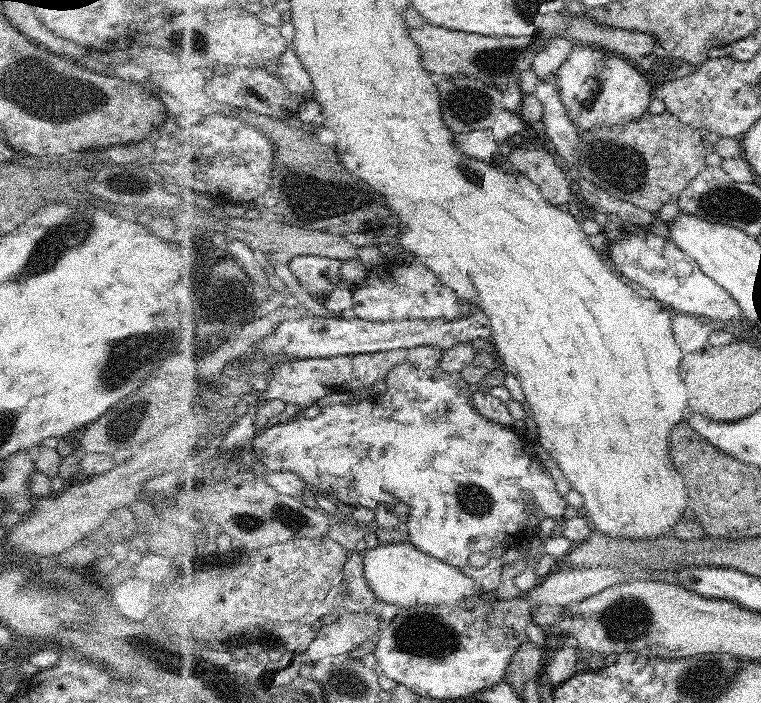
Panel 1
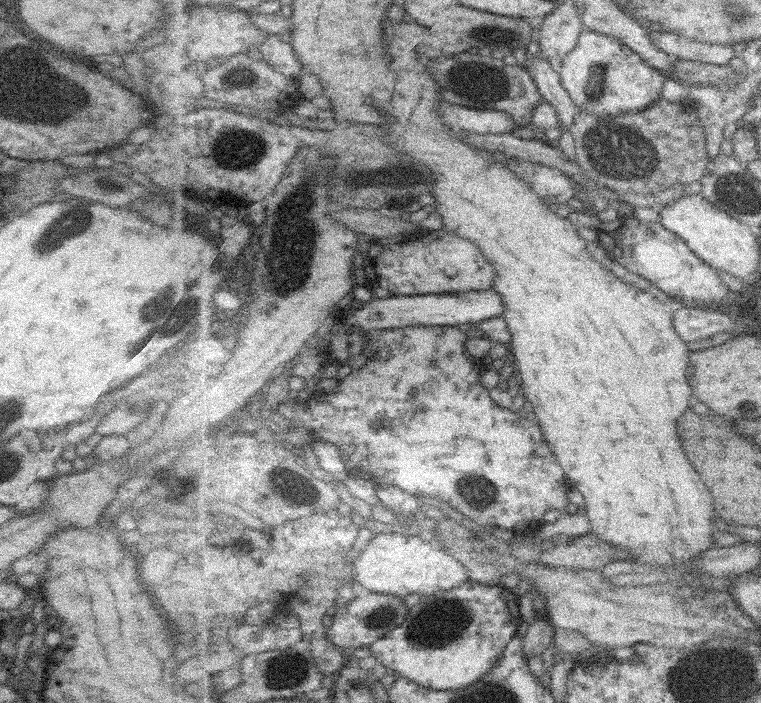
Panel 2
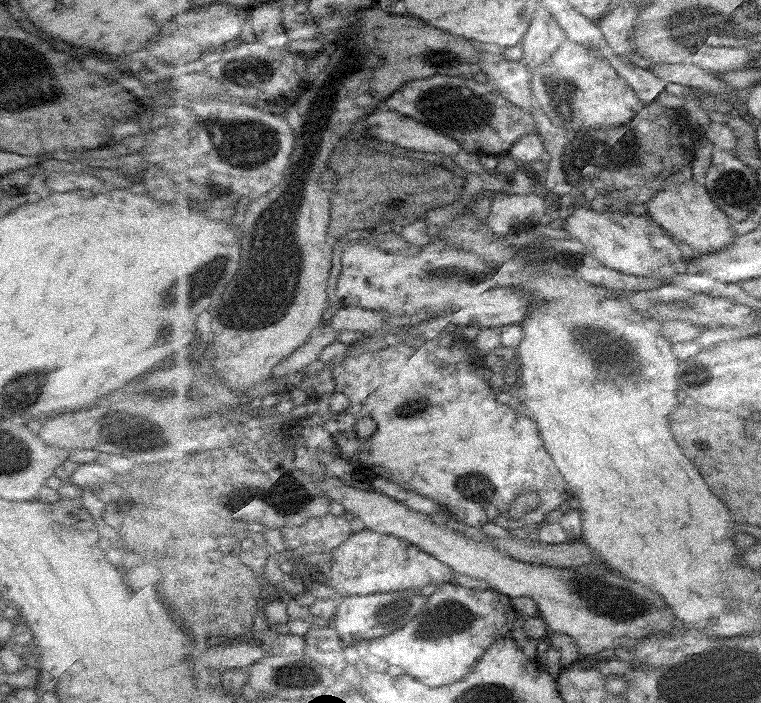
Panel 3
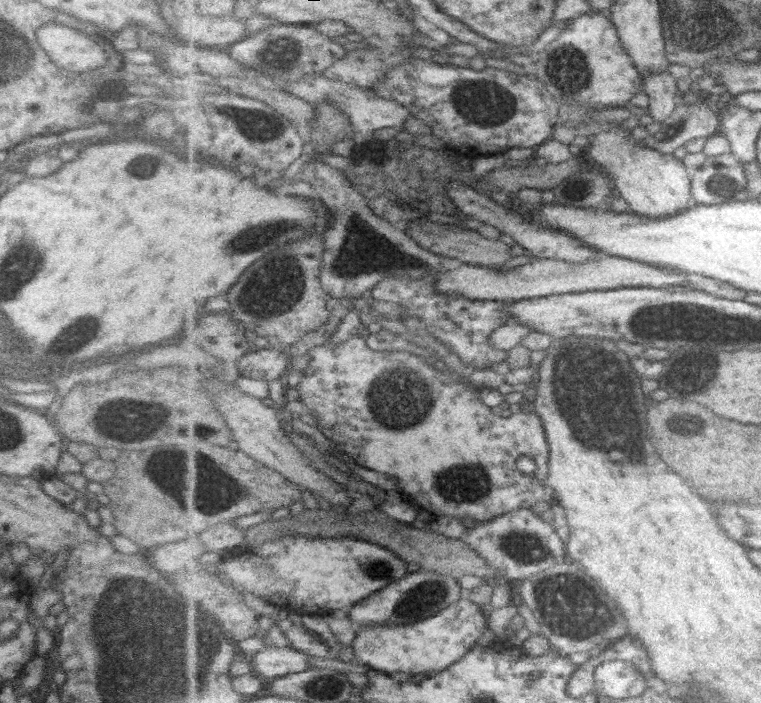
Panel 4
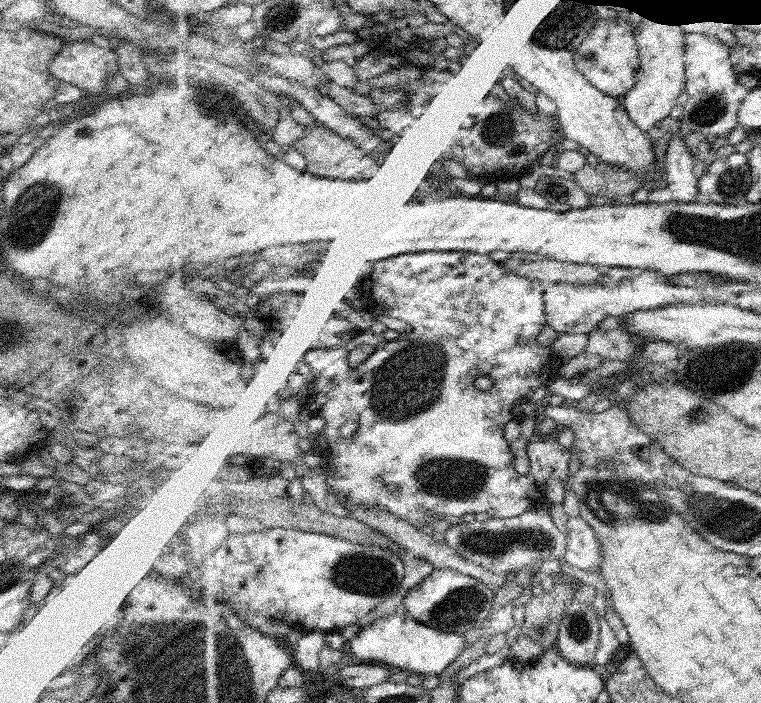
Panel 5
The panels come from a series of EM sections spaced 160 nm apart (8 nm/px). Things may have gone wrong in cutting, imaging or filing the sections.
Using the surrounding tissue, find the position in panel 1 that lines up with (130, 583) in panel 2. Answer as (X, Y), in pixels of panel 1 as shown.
(114, 607)

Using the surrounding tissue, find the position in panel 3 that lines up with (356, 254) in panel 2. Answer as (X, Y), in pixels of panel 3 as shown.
(334, 277)

